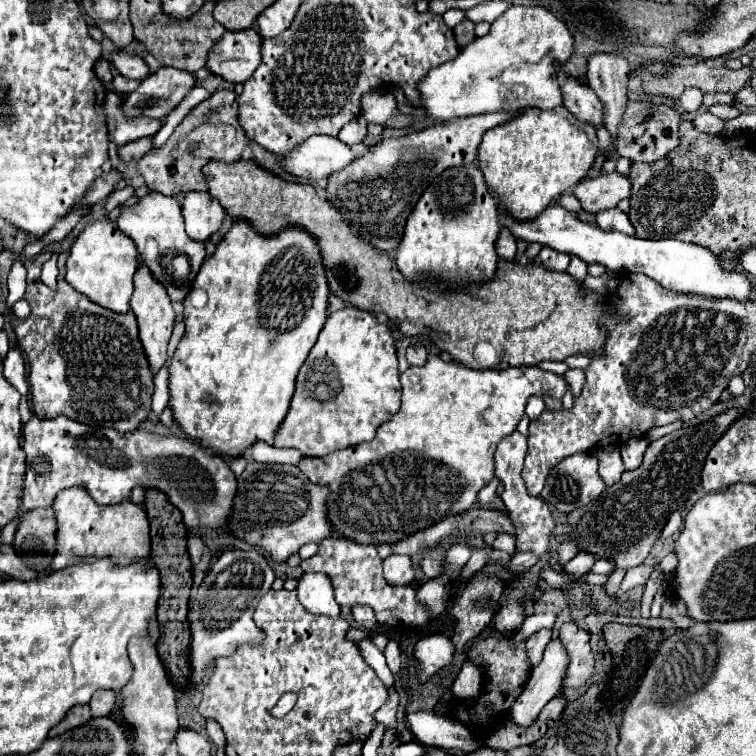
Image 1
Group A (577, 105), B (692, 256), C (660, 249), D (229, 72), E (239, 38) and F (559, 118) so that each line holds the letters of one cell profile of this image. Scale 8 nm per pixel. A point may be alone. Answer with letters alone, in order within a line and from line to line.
A
B C
D E
F

